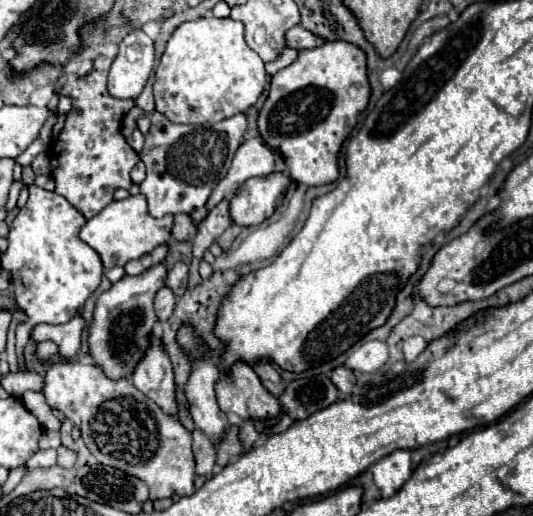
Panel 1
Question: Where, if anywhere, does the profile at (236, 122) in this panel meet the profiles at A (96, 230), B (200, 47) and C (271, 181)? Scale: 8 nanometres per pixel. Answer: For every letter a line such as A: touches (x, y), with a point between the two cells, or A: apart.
A: touches (148, 210)
B: touches (196, 123)
C: apart

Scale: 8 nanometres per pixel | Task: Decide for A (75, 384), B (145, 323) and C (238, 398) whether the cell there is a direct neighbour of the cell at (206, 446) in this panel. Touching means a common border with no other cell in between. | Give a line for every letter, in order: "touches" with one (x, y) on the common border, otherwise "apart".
A: touches (193, 454)
B: apart
C: apart

